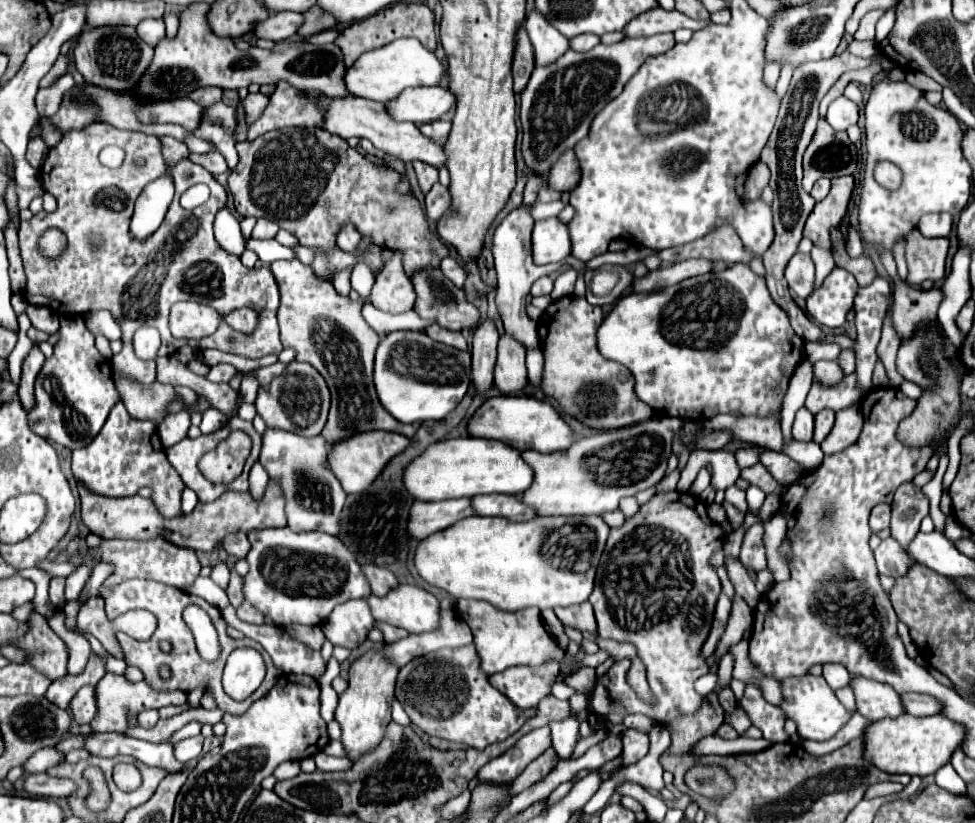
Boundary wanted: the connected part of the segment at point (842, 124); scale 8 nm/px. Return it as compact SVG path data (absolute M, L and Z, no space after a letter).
M839 96L837 100L833 100L829 104L827 110L827 122L835 128L835 130L847 130L851 124L857 124L859 118L859 108L853 100Z

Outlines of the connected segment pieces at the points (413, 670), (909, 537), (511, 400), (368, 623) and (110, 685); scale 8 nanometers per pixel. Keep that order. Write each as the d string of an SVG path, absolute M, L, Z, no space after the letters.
M473 644L455 650L441 648L411 660L399 670L395 696L411 722L429 736L463 742L477 750L485 750L489 744L509 738L535 714L535 710L517 710L489 684L487 676L481 674Z
M909 482L901 486L901 490L897 490L891 508L893 508L891 536L907 552L909 544L913 542L913 538L919 532L921 520L929 514L929 500L917 486Z
M497 396L485 400L469 420L469 434L501 440L505 444L519 446L519 450L537 452L563 452L575 442L575 432L561 414L547 400L535 400L531 396Z
M359 598L337 606L321 624L321 632L335 646L359 646L359 642L367 638L373 624L375 618L367 598Z
M107 672L97 684L97 718L93 722L93 730L97 730L97 732L123 732L123 730L127 730L125 714L129 710L133 710L137 714L145 708L157 708L159 710L163 706L169 706L169 704L179 706L183 702L187 702L187 694L181 690L159 692L159 690L153 690L145 681L140 681L137 685L123 676Z

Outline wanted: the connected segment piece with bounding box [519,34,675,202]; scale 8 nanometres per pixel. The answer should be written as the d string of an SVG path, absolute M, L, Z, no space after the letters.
M673 34L625 38L609 46L597 44L589 52L577 52L569 48L555 62L547 66L537 66L533 70L529 84L521 94L519 118L523 128L523 144L521 144L523 162L535 176L543 180L537 202L553 202L561 198L561 194L549 188L547 184L551 166L561 158L565 150L571 150L581 138L587 136L593 118L605 108L607 102L611 102L621 94L623 86L647 58L659 56L665 50L671 50L673 46L675 46Z

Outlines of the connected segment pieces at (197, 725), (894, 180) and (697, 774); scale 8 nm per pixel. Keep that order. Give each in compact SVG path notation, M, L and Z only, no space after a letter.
M193 720L193 722L185 724L181 730L177 730L177 732L171 736L169 742L179 742L179 740L183 740L183 738L189 738L189 736L197 736L197 734L201 734L201 726L203 726L203 722Z
M879 162L875 166L873 174L875 174L875 180L881 186L885 186L887 190L897 190L901 186L901 180L903 180L901 170L895 164L891 164L891 162Z
M694 766L685 775L687 786L694 792L709 798L731 792L731 776L718 766Z

